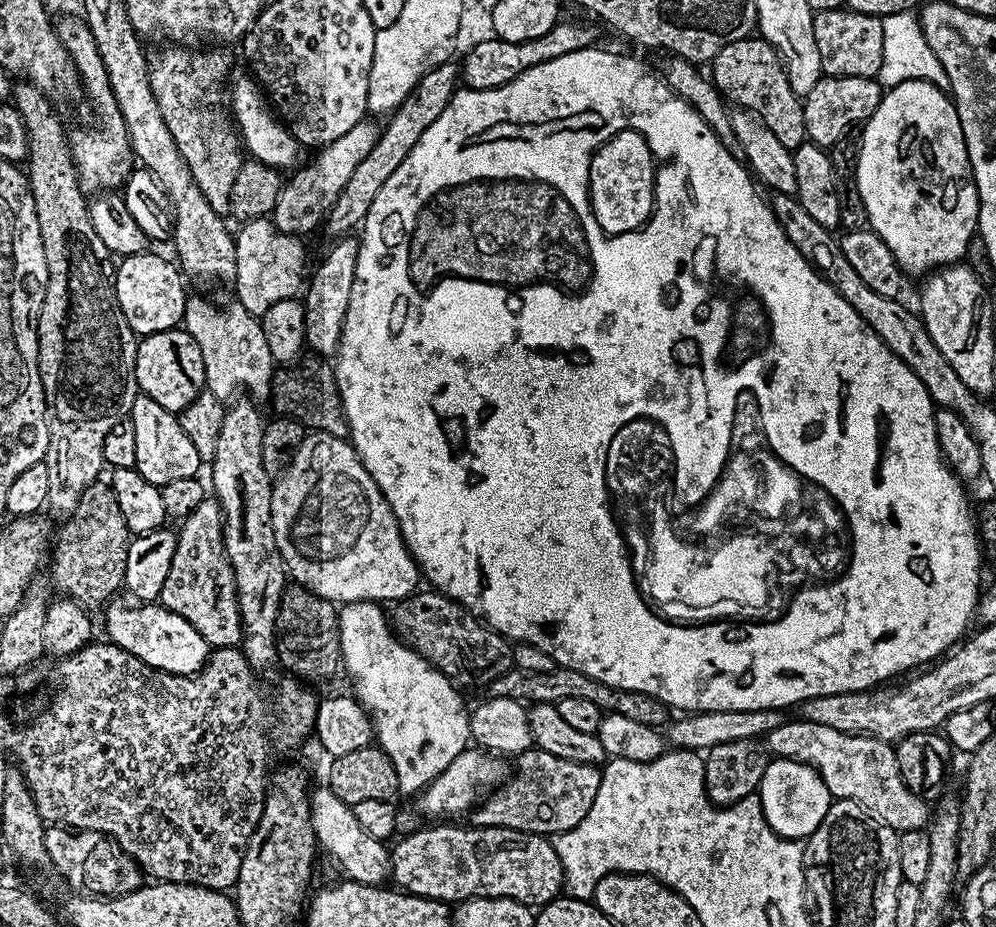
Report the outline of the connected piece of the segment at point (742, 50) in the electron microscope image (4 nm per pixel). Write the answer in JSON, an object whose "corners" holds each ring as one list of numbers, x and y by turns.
{"corners":[[749,38,722,46,722,50,718,50,710,62,710,68,710,79,725,101,733,105,736,103,737,109,758,114,758,118,762,118,762,122,774,130,782,146,795,150,805,143,801,97,794,94,784,73,784,65,780,62,780,55,763,38]]}

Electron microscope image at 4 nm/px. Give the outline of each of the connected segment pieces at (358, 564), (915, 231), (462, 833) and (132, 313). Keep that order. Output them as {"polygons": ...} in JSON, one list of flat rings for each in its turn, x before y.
{"polygons":[[[309,431,305,435,288,467,275,477,272,484,272,522,277,550,280,551,287,575,295,583,303,584,304,587,310,589,314,594,318,594,324,600,332,601,337,606,353,604,359,600,370,600,373,602,403,600,405,596,410,596,413,592,417,591,419,584,416,583,421,583,422,573,416,566,416,559,408,553,408,548,404,545,404,539,400,533,400,521,396,519,391,506,386,502,382,490,378,490,374,478,362,466,360,455,356,453,356,449,352,447,351,443,345,437,331,436,325,432,314,431]],[[925,80,893,84,881,95,880,104,863,128,864,137,858,140,856,188,866,206,868,227,890,246,898,267,909,277,923,277,933,270,963,261,972,236,974,240,978,232,980,199,972,177,966,138,951,95]],[[452,822,433,824,436,824,433,828,417,827,416,831,401,835,396,845,391,845,390,880,397,889,427,900,463,902,478,896,489,896,492,900,506,898,529,906,546,905,561,895,564,871,551,839,535,832,519,832,509,828,455,828]],[[145,250,133,256,123,257,119,261,116,270,118,306,122,306,122,314,137,337,143,338,155,332,165,332,177,327,184,319,185,281,177,265,169,260,155,256,152,250]]]}

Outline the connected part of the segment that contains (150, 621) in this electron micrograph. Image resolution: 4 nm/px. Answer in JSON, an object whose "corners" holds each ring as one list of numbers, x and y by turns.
{"corners":[[112,602,107,605,108,608,108,636,107,639,111,643,117,644,122,650,126,650,130,654,134,654,142,662,146,662,152,668,157,668,163,672,173,672,179,676,189,676,194,674,199,668,203,668,204,663,208,660,210,655,210,645,206,642,206,638,202,638,202,634,198,634,198,630,194,630,194,626,190,626,190,622,186,622,186,618,182,618,182,614,174,614,169,608,164,607,159,602,144,602,139,606,132,606,136,608,123,608,122,605]]}

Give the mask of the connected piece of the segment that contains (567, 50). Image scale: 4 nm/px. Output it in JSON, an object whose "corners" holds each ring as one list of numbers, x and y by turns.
{"corners":[[561,19,542,38,530,38,530,42,506,42,489,38,480,40,464,56,464,65,458,68,464,88,474,90,490,90,518,78,526,70,538,66,542,62,550,62,554,58,562,58,562,54,574,54,583,48,593,47,597,43,596,32,588,24,579,24,576,20]]}

